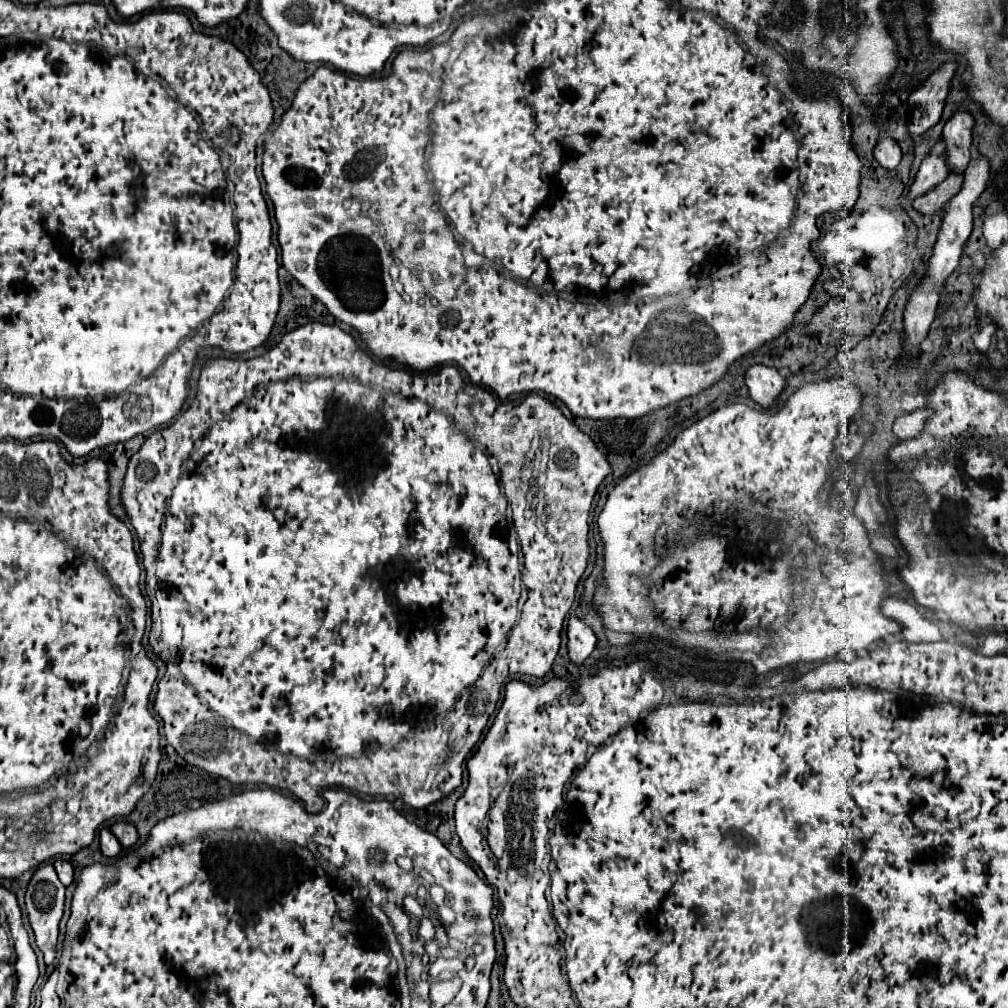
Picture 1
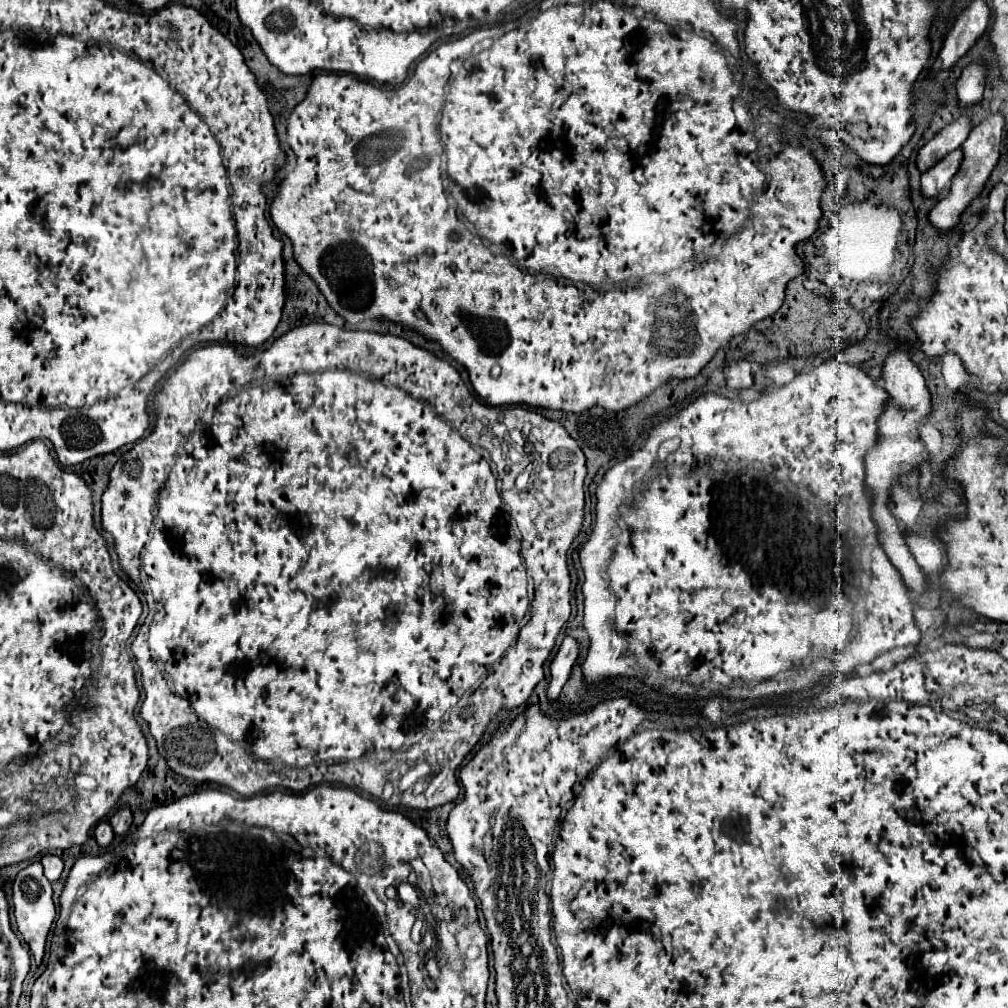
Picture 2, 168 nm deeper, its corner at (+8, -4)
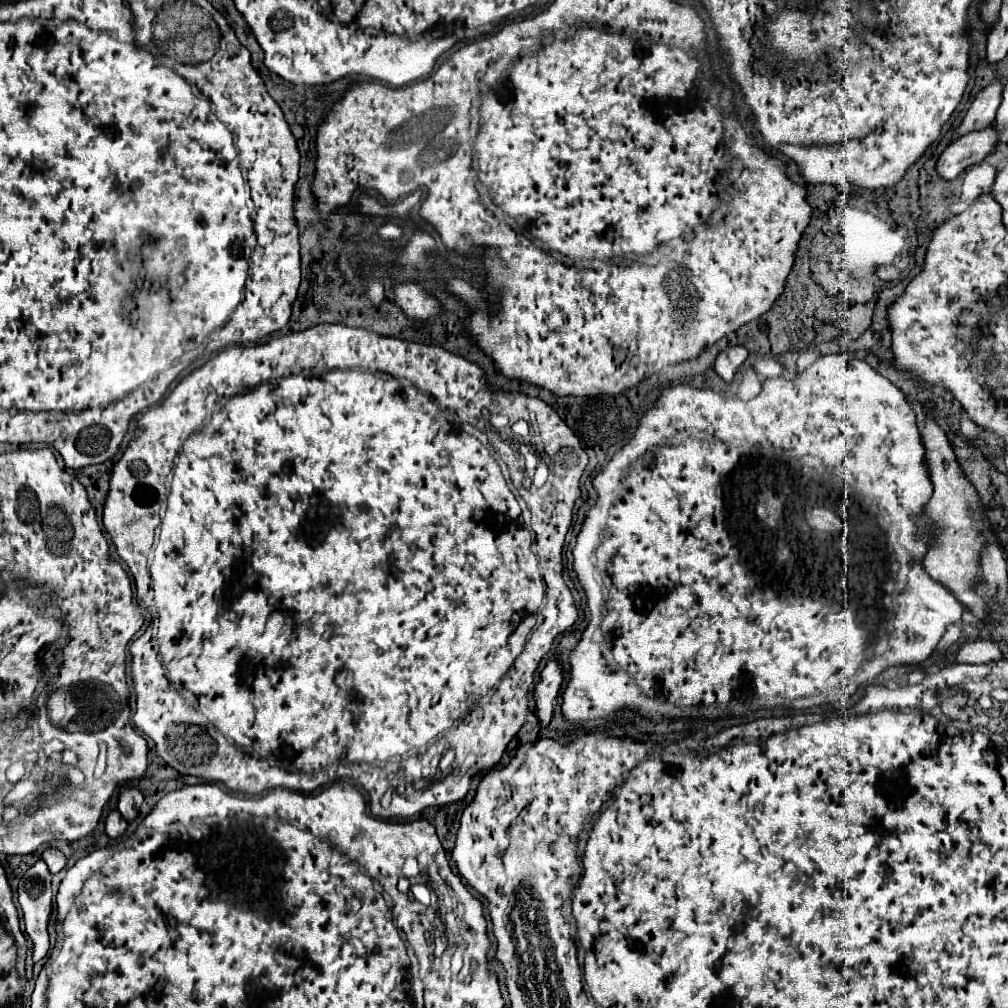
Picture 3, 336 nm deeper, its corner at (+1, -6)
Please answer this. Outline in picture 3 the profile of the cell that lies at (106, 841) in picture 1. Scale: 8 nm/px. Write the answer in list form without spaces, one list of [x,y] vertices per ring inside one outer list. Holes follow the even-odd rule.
[[[112,809],[110,813],[108,813],[108,817],[106,817],[106,833],[108,833],[108,837],[110,839],[116,839],[116,837],[120,837],[124,831],[126,831],[126,819],[120,815],[120,811],[118,809]]]

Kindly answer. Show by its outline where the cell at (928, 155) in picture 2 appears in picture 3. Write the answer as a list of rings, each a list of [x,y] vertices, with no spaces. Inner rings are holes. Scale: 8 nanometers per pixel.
[[[996,79],[992,85],[988,85],[986,89],[982,89],[976,99],[972,101],[962,125],[958,127],[958,131],[954,133],[954,139],[964,135],[964,133],[970,133],[970,131],[980,131],[984,127],[988,127],[994,117],[996,117],[996,111],[1002,103],[1002,81]]]

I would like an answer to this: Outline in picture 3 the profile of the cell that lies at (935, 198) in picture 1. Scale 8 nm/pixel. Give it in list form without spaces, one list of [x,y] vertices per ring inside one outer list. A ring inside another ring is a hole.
[[[990,125],[982,131],[972,131],[972,133],[966,133],[962,137],[954,139],[944,149],[944,153],[940,155],[940,159],[936,163],[938,175],[946,181],[956,179],[970,165],[984,161],[984,157],[994,151],[998,137],[1000,137],[1000,133],[994,129],[994,125]]]

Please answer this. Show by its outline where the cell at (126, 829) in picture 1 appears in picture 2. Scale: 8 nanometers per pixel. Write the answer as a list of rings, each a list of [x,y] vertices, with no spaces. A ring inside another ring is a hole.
[[[121,807],[121,809],[109,819],[115,835],[125,835],[125,833],[129,831],[129,827],[131,827],[131,821],[133,821],[133,817],[131,817],[129,807]]]

